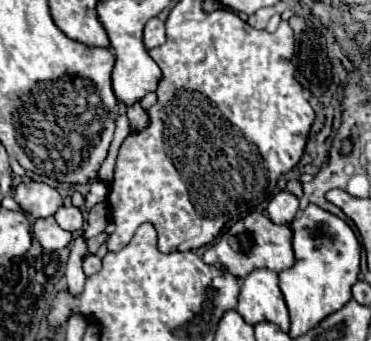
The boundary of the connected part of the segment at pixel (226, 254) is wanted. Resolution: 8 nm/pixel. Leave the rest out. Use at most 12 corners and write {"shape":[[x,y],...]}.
{"shape":[[261,212],[239,220],[203,260],[245,278],[293,266],[291,230]]}

